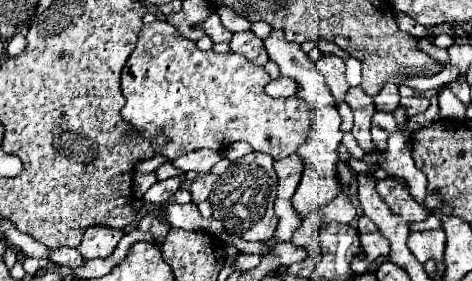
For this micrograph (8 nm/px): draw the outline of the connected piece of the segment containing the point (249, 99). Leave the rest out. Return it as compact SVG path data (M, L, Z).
M154 21L142 27L138 45L120 73L120 87L126 99L120 115L140 133L140 137L150 141L156 155L164 155L168 159L176 159L202 147L222 151L234 141L248 141L256 151L264 151L274 159L282 159L286 155L292 155L296 147L306 139L306 133L310 133L310 125L314 121L314 111L306 109L294 97L268 97L264 93L268 81L268 73L262 67L246 61L242 55L230 51L224 55L218 55L214 51L200 51L194 41L184 39L170 23Z

